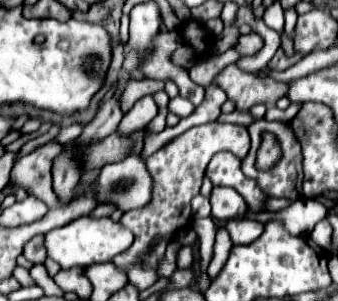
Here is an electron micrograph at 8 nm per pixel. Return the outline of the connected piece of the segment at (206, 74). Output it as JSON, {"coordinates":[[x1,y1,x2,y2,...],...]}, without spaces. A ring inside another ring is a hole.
{"coordinates":[[229,49,221,55,207,55,189,69,189,77,201,87,209,87,229,63,237,63,239,59,241,59,241,53,237,49]]}

